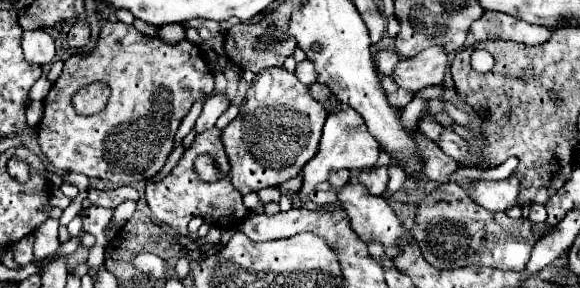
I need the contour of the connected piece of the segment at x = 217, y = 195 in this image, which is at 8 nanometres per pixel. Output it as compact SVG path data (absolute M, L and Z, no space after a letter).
M212 129L208 133L200 133L196 135L192 147L188 151L184 151L182 159L178 161L178 165L160 181L148 181L146 187L146 199L150 205L150 211L154 213L154 217L166 225L170 225L178 235L186 235L188 233L188 223L194 215L202 215L206 221L226 221L226 223L216 223L222 227L236 227L240 221L244 221L244 217L248 217L248 209L242 203L240 193L236 193L236 189L232 189L232 183L226 177L220 177L218 181L202 181L198 177L198 173L194 171L194 161L198 155L212 155L218 171L222 175L228 173L228 157L224 153L224 145L220 141L220 131Z

